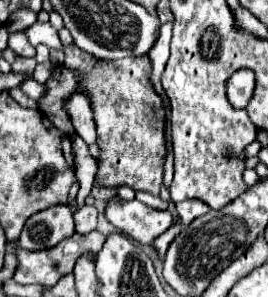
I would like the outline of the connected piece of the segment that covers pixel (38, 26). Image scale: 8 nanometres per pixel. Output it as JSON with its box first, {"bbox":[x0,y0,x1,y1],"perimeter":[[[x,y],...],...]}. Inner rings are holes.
{"bbox":[24,23,62,51],"perimeter":[[[34,23],[30,29],[24,31],[28,41],[36,47],[36,45],[48,45],[48,47],[54,47],[54,49],[60,49],[62,51],[62,43],[58,39],[58,31],[50,25],[50,23]]]}

